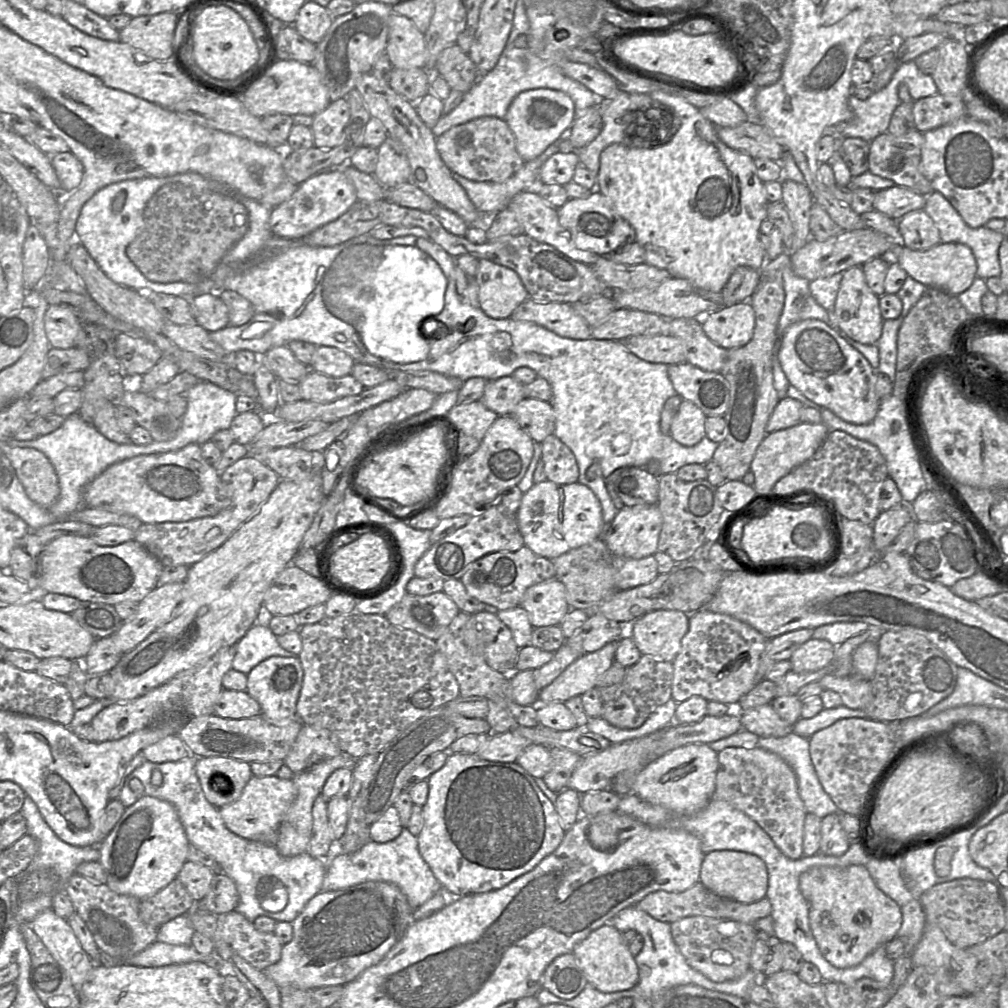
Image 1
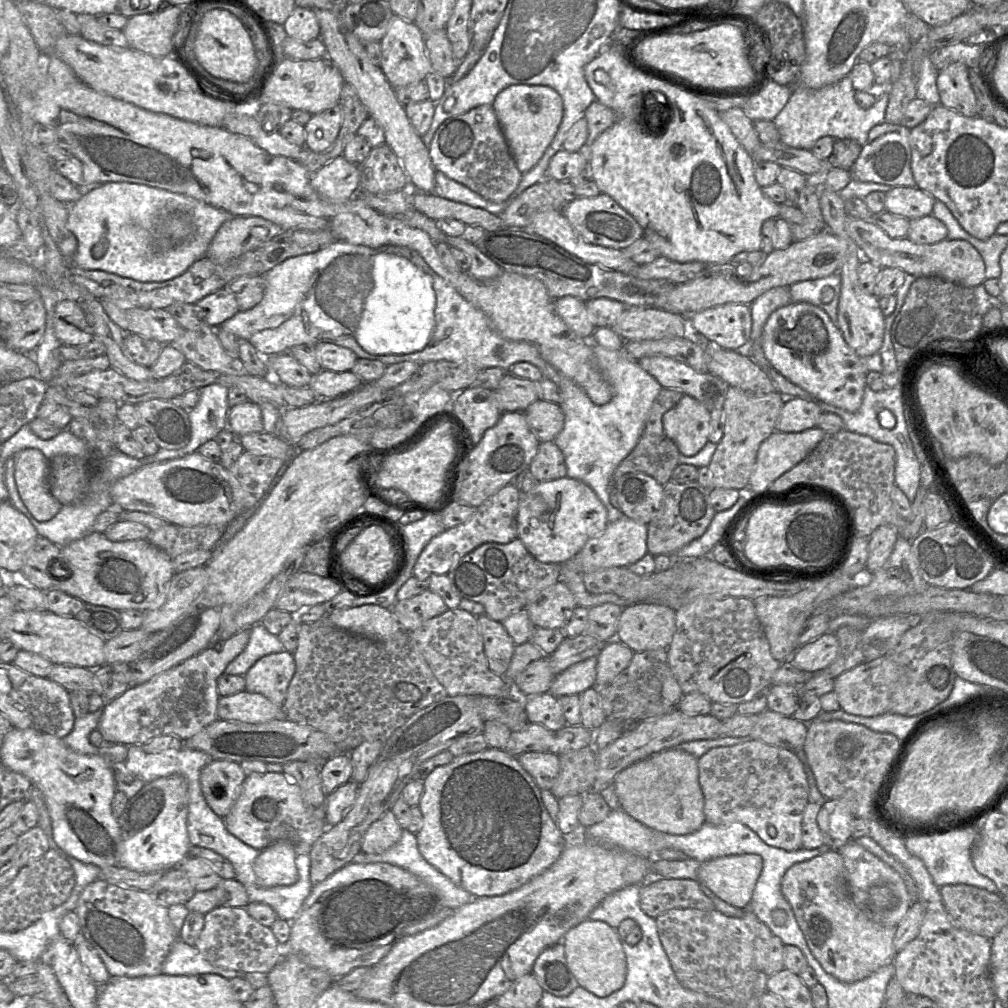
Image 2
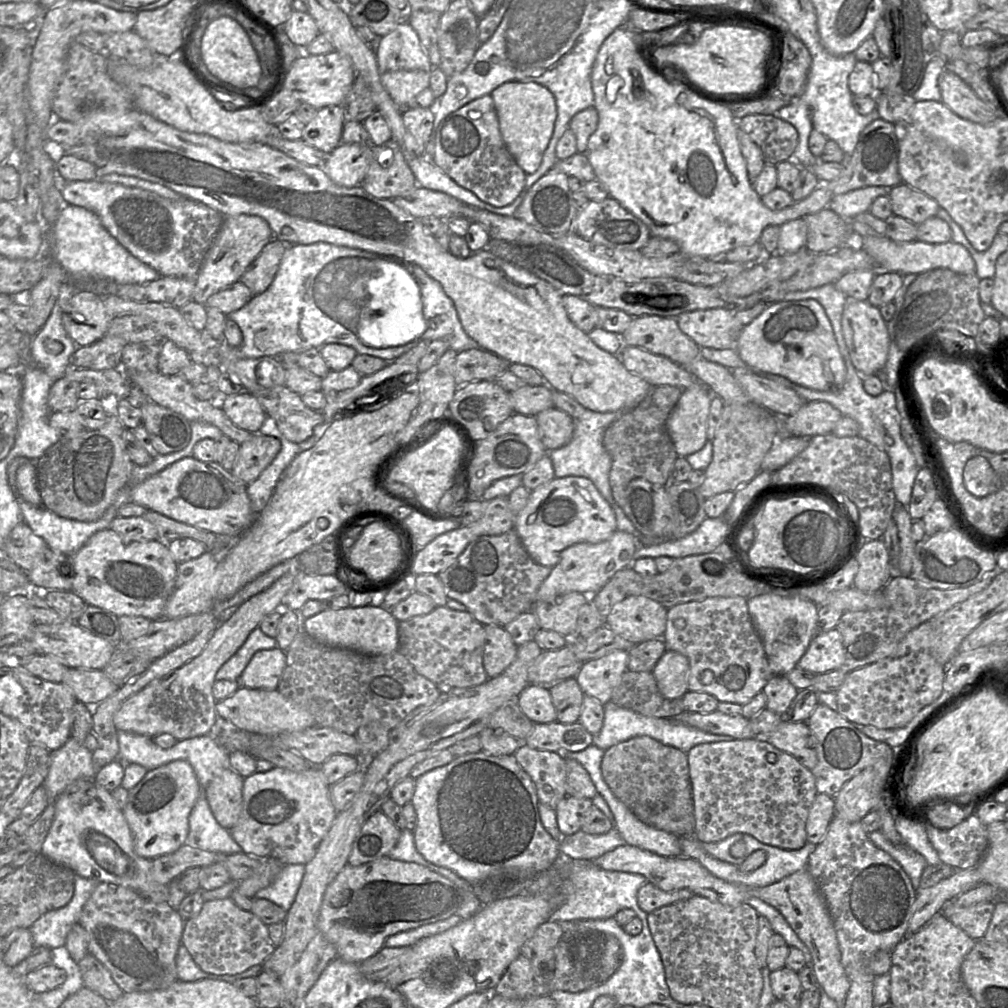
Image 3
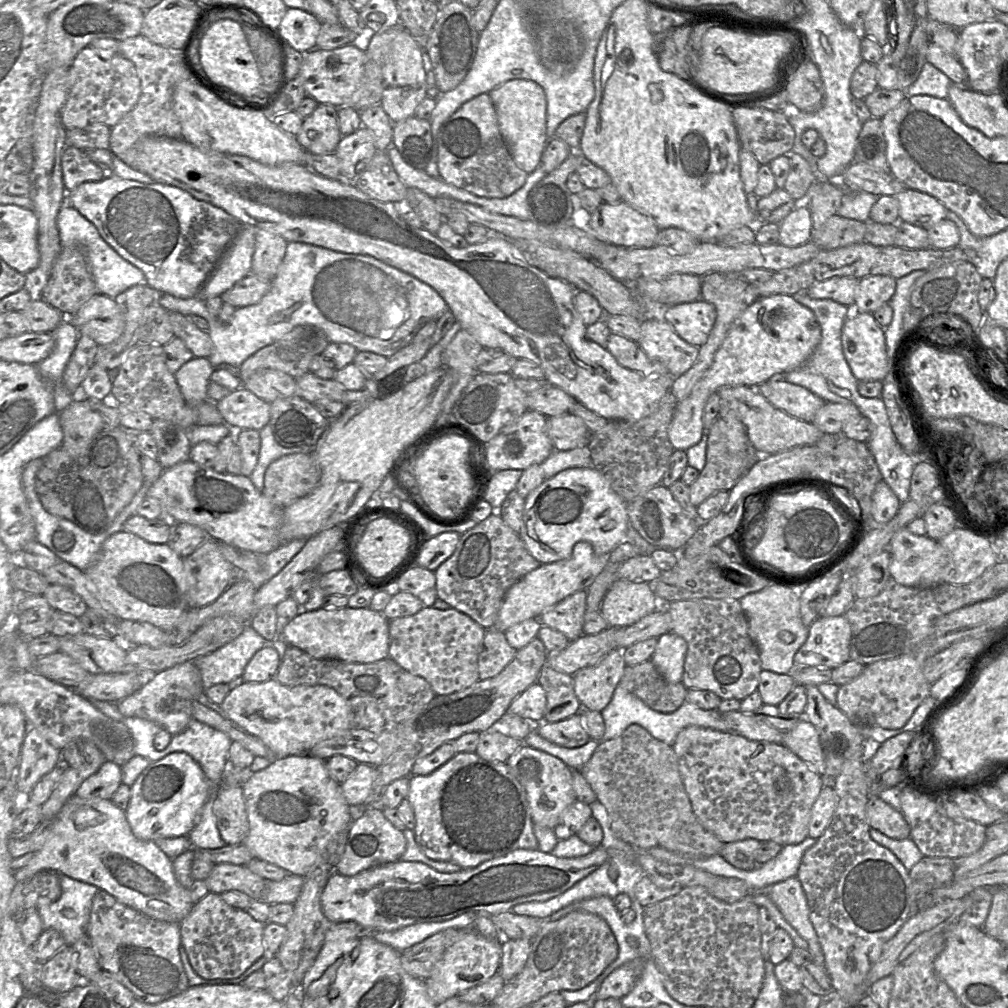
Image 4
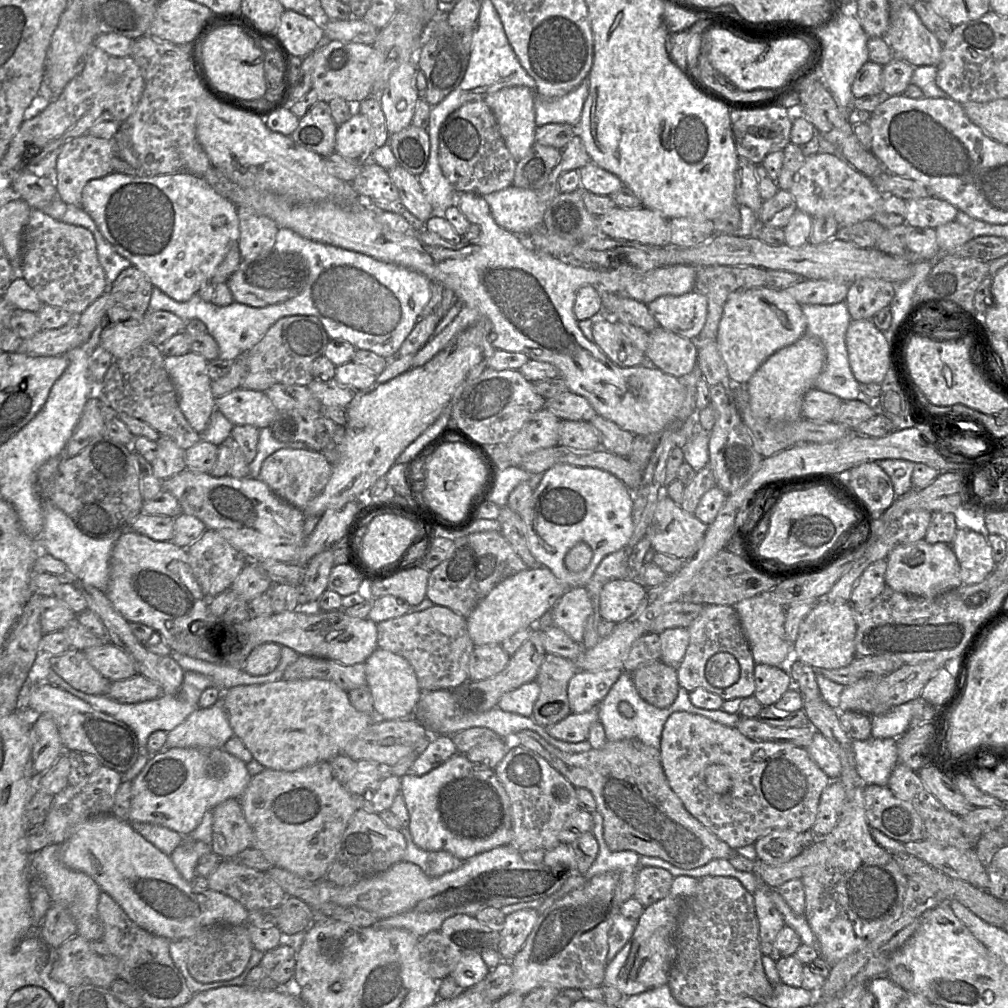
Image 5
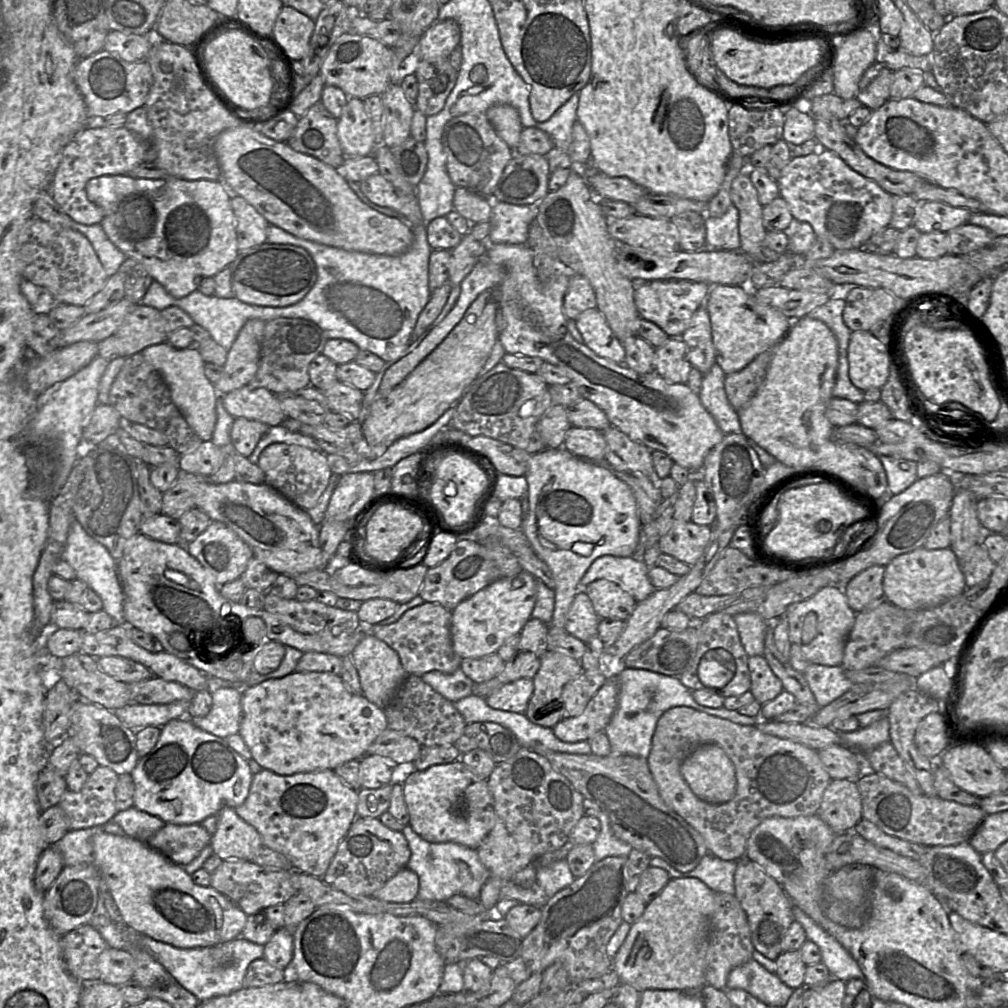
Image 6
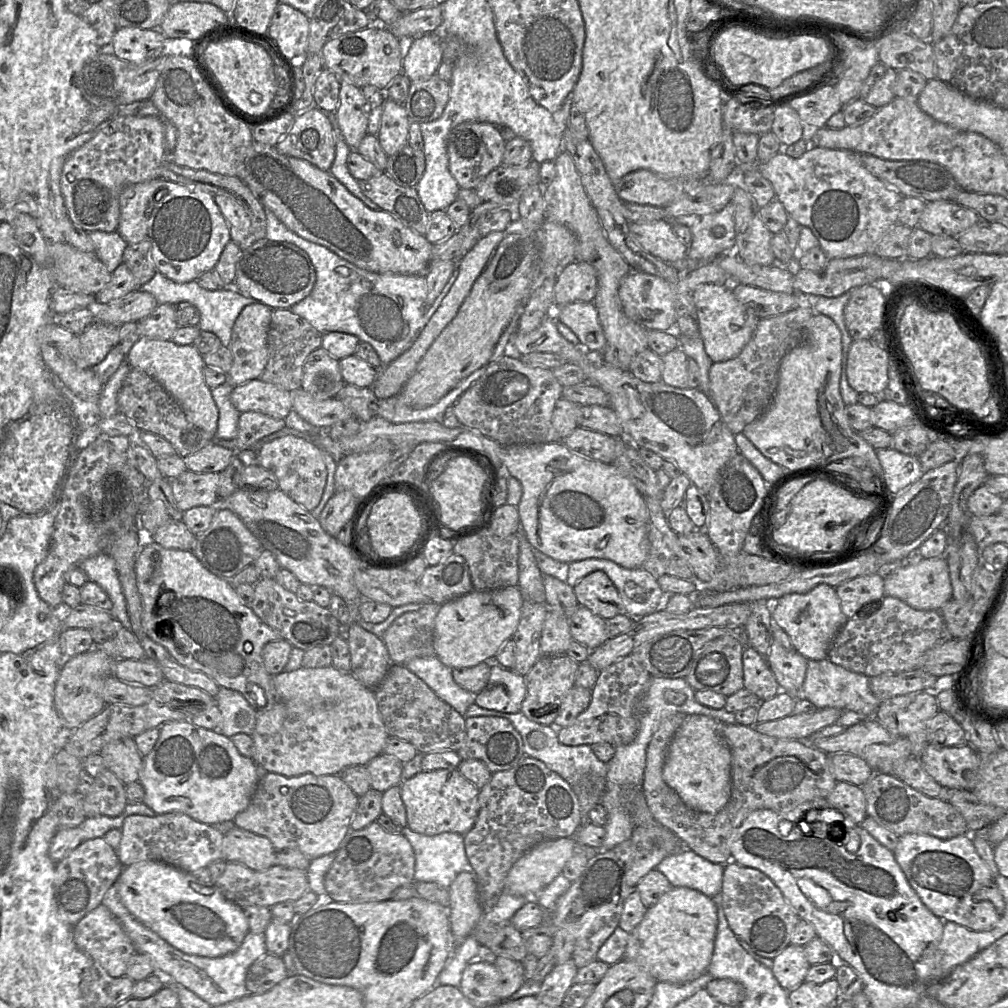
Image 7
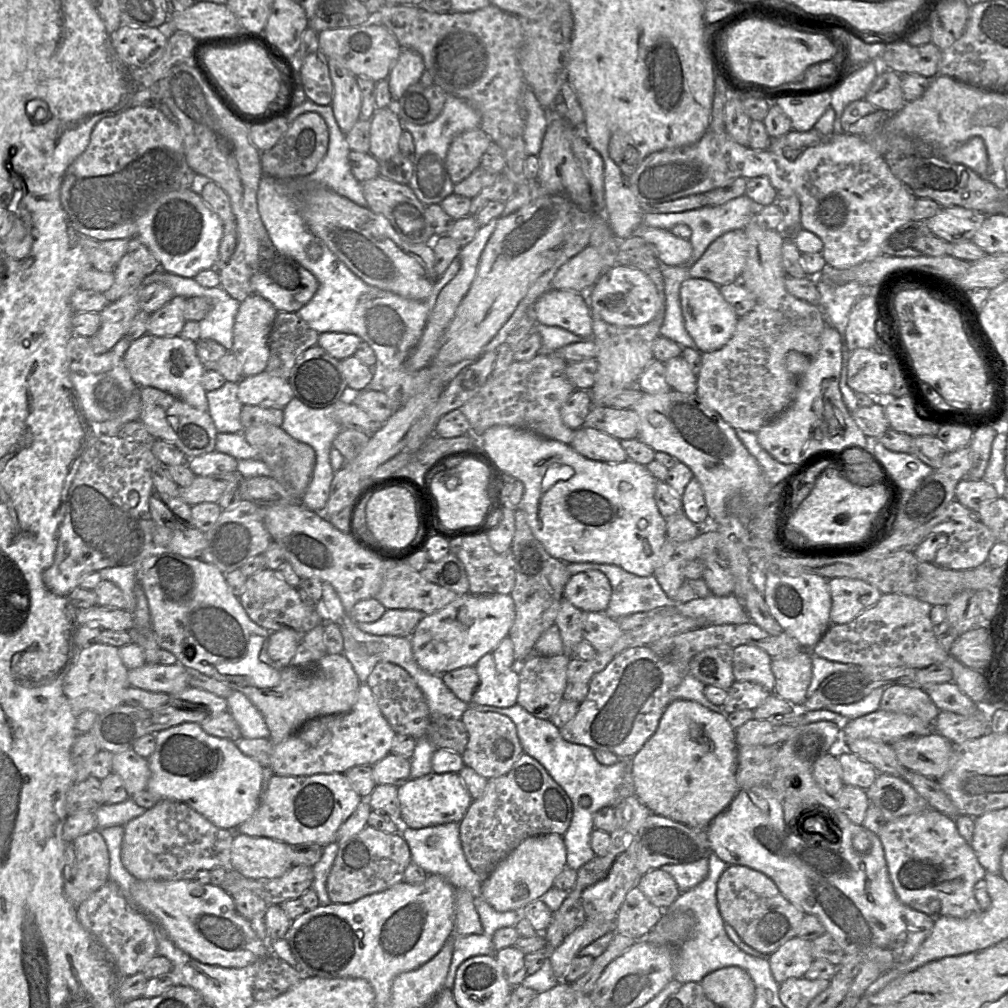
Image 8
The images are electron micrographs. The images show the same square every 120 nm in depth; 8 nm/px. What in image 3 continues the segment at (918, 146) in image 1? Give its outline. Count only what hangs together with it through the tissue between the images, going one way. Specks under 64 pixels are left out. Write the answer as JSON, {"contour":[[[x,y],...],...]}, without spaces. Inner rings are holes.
{"contour":[[[877,119],[862,130],[853,154],[846,158],[841,175],[825,184],[833,196],[868,186],[892,188],[902,183],[898,172],[899,148],[893,123]]]}

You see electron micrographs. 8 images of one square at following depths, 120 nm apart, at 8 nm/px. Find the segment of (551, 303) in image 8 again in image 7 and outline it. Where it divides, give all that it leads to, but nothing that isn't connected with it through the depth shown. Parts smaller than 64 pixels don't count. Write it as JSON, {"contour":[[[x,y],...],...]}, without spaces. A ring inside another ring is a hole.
{"contour":[[[574,302],[555,306],[552,313],[555,319],[578,337],[580,346],[590,354],[601,354],[606,346],[606,338],[593,303]]]}

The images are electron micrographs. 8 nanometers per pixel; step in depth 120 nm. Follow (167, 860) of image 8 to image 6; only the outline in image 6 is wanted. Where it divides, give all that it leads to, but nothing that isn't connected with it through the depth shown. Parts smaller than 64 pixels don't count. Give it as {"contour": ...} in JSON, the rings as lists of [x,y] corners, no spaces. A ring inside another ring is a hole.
{"contour":[[[166,823],[145,842],[177,865],[191,863],[211,843],[207,830],[200,824]]]}

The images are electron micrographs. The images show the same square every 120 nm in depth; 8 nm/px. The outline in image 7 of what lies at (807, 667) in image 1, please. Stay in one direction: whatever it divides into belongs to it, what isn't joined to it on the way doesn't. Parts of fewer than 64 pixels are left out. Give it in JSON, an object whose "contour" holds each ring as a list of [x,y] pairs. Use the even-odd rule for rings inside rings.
{"contour":[[[819,584],[804,594],[792,593],[766,601],[772,601],[771,616],[774,624],[787,633],[794,650],[807,660],[826,659],[836,634],[848,620],[841,610],[835,588],[827,584]]]}

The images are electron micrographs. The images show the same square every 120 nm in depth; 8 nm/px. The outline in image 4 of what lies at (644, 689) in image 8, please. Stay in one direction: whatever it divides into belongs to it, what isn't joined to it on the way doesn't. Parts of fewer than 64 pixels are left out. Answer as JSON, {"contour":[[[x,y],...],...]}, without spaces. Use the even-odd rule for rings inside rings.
{"contour":[[[581,713],[559,722],[541,722],[537,726],[537,732],[550,742],[566,748],[577,748],[591,740]]]}

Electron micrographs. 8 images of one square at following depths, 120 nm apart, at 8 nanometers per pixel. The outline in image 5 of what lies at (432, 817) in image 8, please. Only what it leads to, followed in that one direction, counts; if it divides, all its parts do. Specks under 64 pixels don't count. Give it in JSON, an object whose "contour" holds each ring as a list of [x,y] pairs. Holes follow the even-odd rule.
{"contour":[[[457,753],[427,774],[407,773],[400,779],[400,793],[404,797],[410,818],[408,829],[419,848],[426,851],[447,851],[465,861],[485,851],[511,843],[511,803],[494,769],[471,762],[465,754]]]}

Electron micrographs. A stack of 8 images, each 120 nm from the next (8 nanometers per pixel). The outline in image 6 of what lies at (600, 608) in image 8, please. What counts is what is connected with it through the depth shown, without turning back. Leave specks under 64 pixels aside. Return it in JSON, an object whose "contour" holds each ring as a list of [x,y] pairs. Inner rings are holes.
{"contour":[[[598,579],[588,584],[584,591],[600,619],[626,621],[634,611],[636,600],[616,583]]]}

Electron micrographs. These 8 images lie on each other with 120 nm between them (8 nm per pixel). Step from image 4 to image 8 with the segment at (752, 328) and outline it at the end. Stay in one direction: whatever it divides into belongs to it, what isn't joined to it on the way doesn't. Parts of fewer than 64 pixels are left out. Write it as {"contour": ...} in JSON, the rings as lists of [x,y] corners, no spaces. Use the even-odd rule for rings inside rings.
{"contour":[[[687,278],[680,287],[680,301],[685,328],[700,353],[719,350],[730,340],[739,317],[722,296],[719,286],[706,279]]]}

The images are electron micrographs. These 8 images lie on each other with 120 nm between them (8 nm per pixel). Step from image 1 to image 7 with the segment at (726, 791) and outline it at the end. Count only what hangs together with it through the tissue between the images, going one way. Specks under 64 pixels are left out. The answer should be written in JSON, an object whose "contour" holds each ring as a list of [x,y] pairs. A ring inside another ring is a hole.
{"contour":[[[676,713],[667,717],[653,734],[646,750],[646,765],[642,791],[654,818],[661,825],[680,837],[690,850],[693,850],[693,852],[712,863],[725,865],[731,861],[733,833],[752,812],[760,809],[770,809],[774,811],[791,810],[803,803],[818,798],[826,798],[837,783],[829,767],[829,755],[812,747],[808,741],[771,737],[759,733],[754,726],[723,723],[721,732],[732,754],[731,797],[728,803],[716,813],[693,810],[682,801],[679,795],[669,787],[663,779],[663,767],[669,744],[686,715],[688,714]]]}

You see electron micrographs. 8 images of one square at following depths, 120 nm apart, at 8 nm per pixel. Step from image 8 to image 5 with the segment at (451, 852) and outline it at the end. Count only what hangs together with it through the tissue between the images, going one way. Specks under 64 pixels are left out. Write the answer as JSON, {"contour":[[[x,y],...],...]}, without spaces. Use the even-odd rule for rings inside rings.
{"contour":[[[403,827],[401,833],[407,844],[404,860],[418,865],[429,877],[440,877],[458,869],[464,863],[447,851],[426,851],[419,848],[408,828]]]}

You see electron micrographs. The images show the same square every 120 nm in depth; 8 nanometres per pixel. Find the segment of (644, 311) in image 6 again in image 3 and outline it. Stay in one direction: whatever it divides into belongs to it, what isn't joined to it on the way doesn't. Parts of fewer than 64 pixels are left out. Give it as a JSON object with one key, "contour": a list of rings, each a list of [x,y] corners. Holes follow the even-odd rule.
{"contour":[[[724,308],[694,310],[678,315],[676,322],[680,330],[700,348],[717,350],[735,349],[744,326],[735,318],[735,311]]]}

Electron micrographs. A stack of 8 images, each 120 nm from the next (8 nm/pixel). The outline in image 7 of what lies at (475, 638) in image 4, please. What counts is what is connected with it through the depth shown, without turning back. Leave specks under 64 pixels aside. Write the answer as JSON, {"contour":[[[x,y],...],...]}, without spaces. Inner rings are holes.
{"contour":[[[427,602],[419,610],[404,613],[393,621],[381,638],[388,650],[392,664],[404,665],[414,658],[435,656],[434,624],[440,606]]]}

